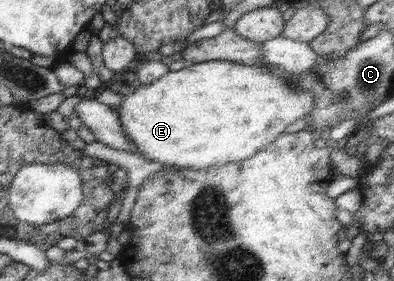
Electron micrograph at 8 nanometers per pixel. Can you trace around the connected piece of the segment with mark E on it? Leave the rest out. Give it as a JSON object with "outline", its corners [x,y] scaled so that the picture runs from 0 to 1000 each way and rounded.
{"outline":[[[520,217],[515,224],[492,224],[452,253],[429,249],[424,263],[409,270],[409,281],[388,285],[383,295],[358,299],[343,327],[310,345],[307,370],[292,395],[302,409],[307,448],[317,459],[317,480],[348,523],[348,537],[358,544],[358,559],[368,559],[378,573],[404,573],[414,587],[439,587],[439,594],[449,598],[513,605],[528,594],[617,573],[632,552],[647,552],[652,537],[662,537],[668,523],[693,505],[708,477],[718,477],[728,448],[756,423],[777,420],[777,409],[787,402],[787,388],[794,381],[797,349],[789,324],[769,324],[754,302],[739,302],[723,274],[708,274],[708,267],[688,260],[678,238],[668,238],[665,231],[612,231],[612,224],[586,217]]]}

